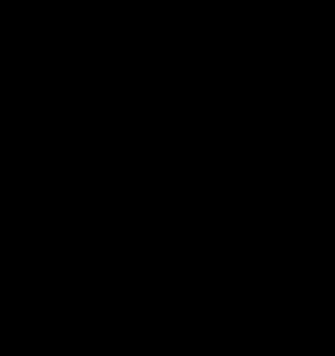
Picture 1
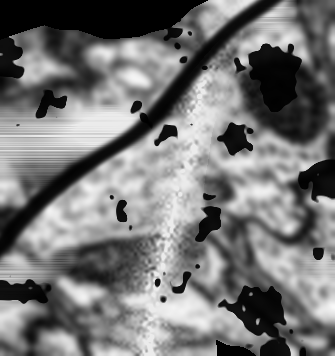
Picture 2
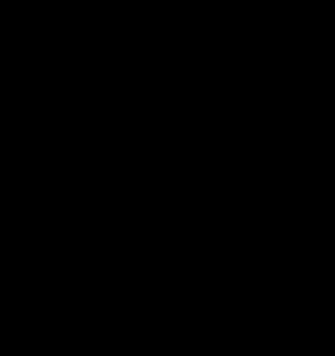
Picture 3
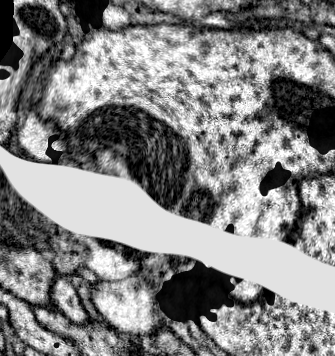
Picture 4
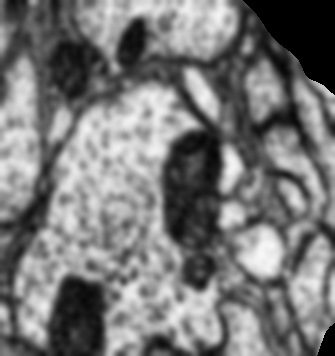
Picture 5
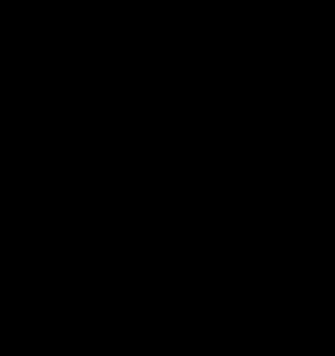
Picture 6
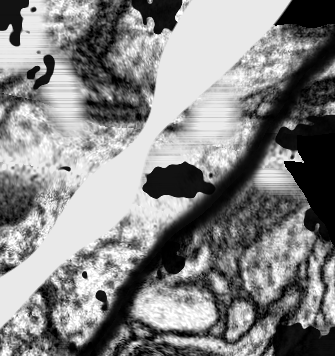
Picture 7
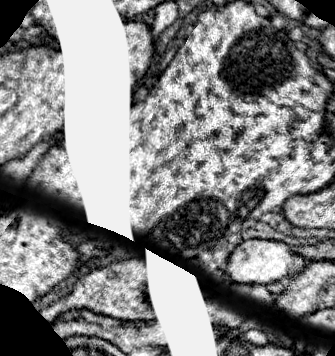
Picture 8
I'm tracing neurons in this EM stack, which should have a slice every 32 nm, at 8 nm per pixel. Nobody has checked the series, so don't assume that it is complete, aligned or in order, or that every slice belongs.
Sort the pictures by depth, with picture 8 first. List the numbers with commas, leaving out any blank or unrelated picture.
8, 2, 5, 4, 7

